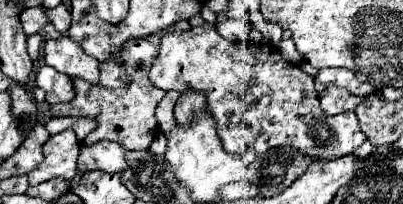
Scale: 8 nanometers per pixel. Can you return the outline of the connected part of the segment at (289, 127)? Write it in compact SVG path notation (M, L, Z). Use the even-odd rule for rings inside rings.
M207 22L185 32L167 32L161 38L161 50L149 70L149 80L161 90L175 90L181 94L189 90L203 92L207 96L207 110L217 124L217 134L223 142L223 150L231 154L259 156L271 148L289 144L313 160L335 160L355 152L355 148L365 142L365 134L359 128L355 112L343 112L335 116L327 116L323 112L315 92L313 76L283 60L273 46L255 42L231 42L219 36L215 26Z

